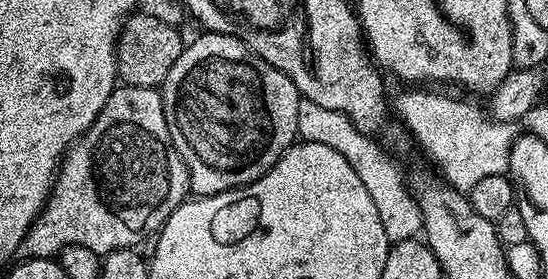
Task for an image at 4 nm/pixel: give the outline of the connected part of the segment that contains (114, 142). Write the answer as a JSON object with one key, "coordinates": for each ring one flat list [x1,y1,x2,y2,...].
{"coordinates":[[125,83,113,89,98,118,67,149,56,176,54,194,47,201,45,198,38,217,26,233,24,249,30,252,27,254,31,258,53,258,68,245,88,247,88,251,99,255,111,253,113,249,141,246,145,237,153,238,157,234,175,207,187,200,190,193,190,176,170,138,161,92,157,88]]}

